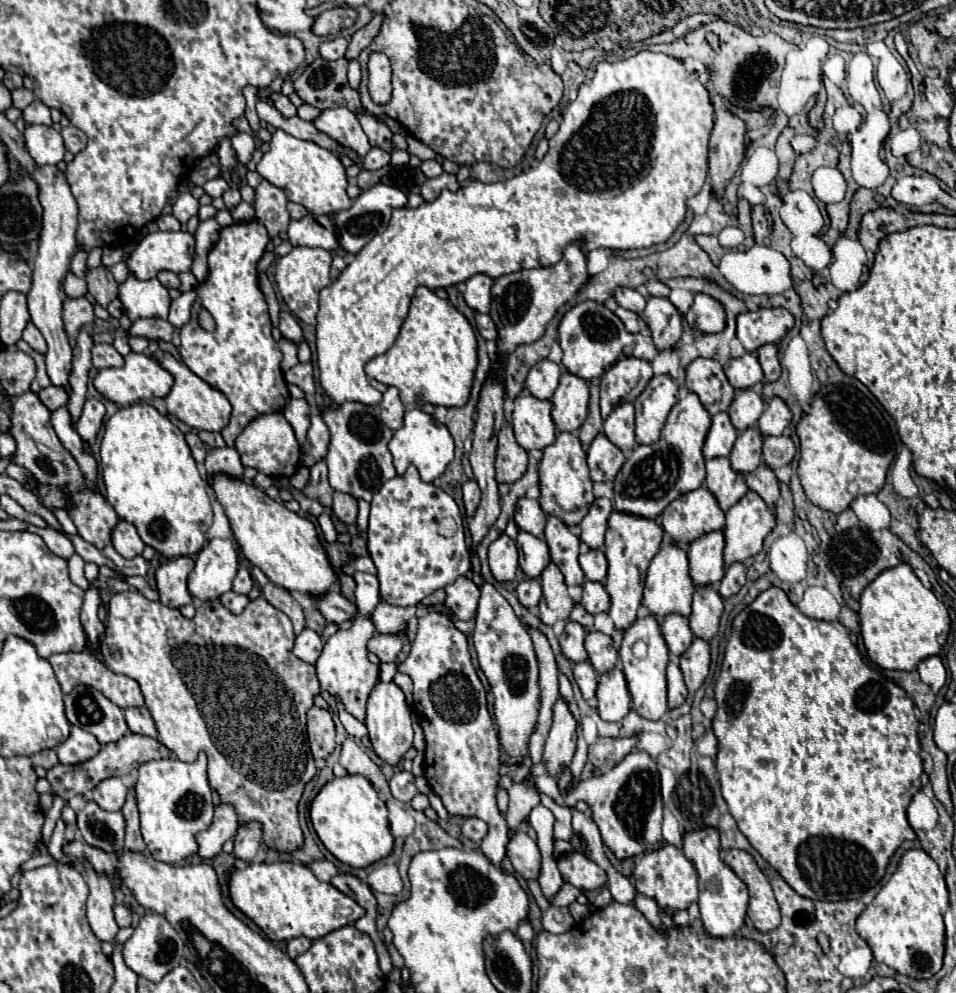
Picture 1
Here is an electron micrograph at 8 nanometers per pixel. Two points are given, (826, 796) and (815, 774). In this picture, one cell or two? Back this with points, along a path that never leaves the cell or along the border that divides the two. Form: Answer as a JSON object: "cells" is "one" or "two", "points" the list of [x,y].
{"cells":"one","points":[[820,797],[820,787]]}

